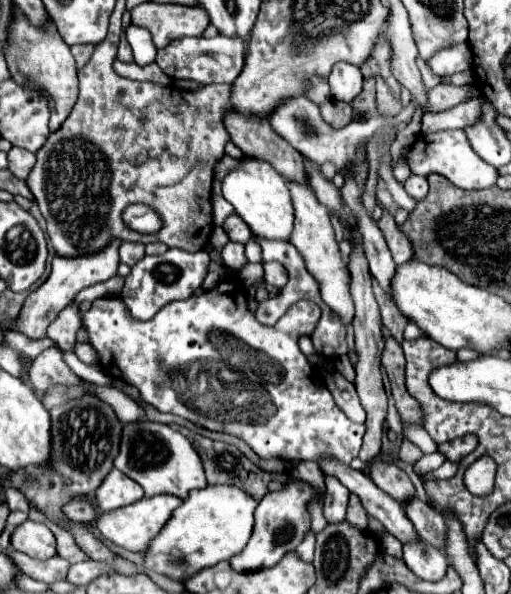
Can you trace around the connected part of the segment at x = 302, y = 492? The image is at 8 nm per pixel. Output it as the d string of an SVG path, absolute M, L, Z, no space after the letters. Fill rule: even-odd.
M288 479L284 483L284 489L266 493L254 513L254 533L246 547L238 555L234 555L234 559L230 559L232 567L236 571L258 571L274 567L282 559L282 555L286 555L286 551L294 551L302 543L304 535L310 531L312 519L308 513L308 503L316 497L320 497L320 491L300 479Z

